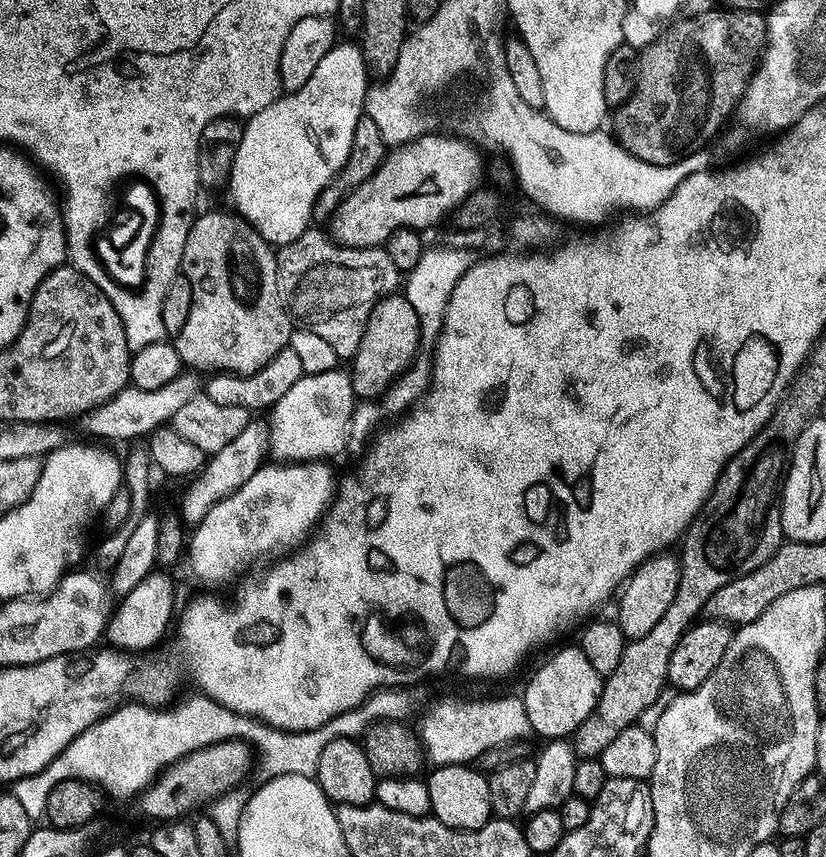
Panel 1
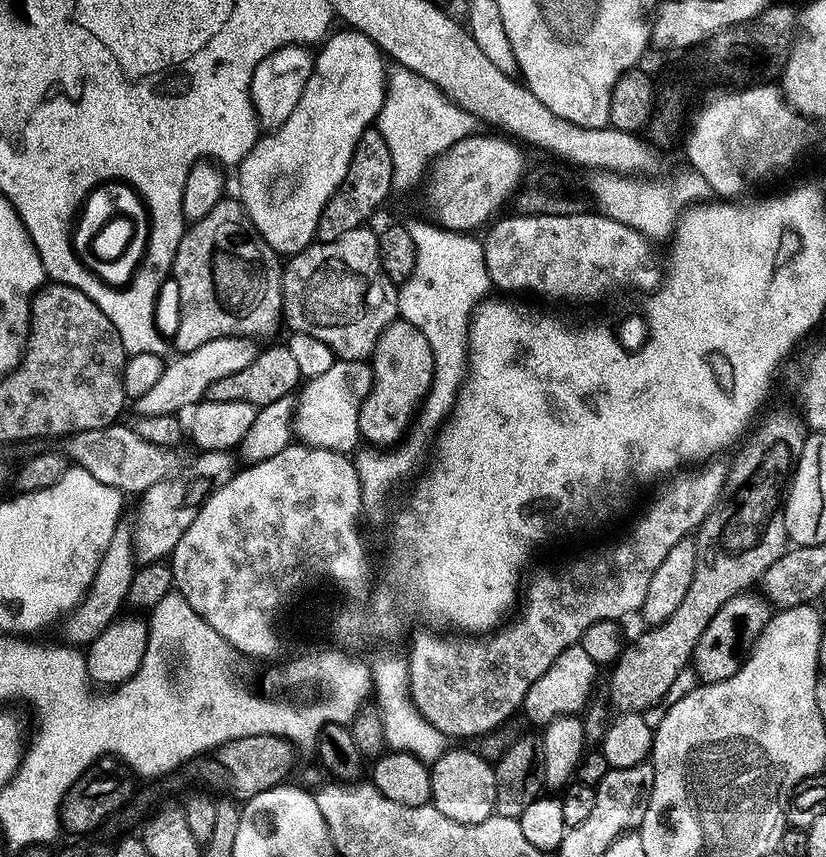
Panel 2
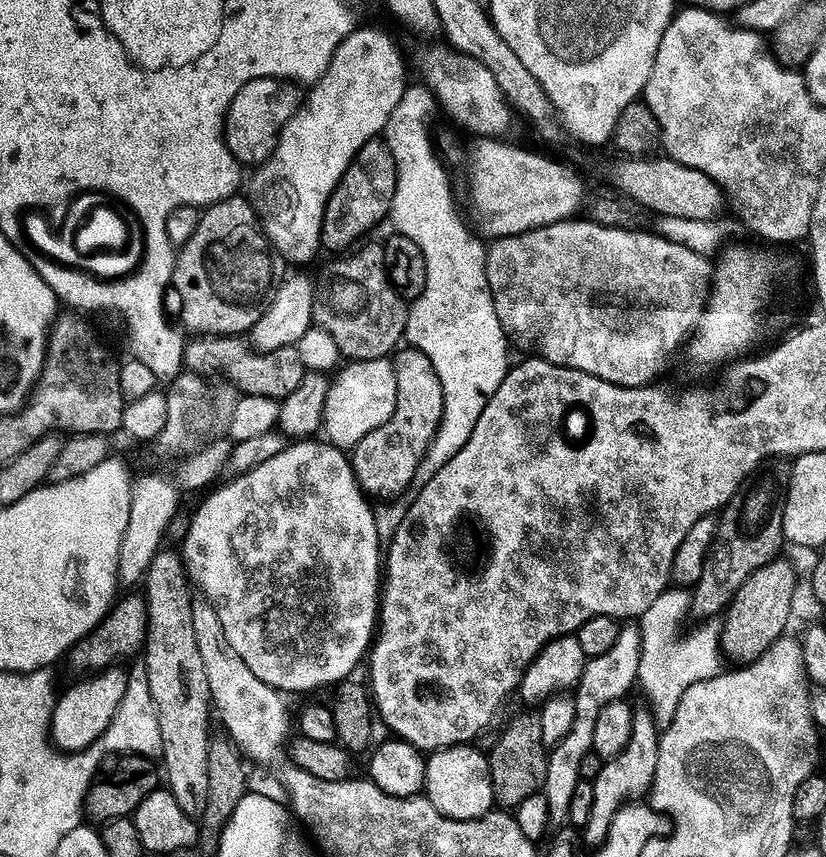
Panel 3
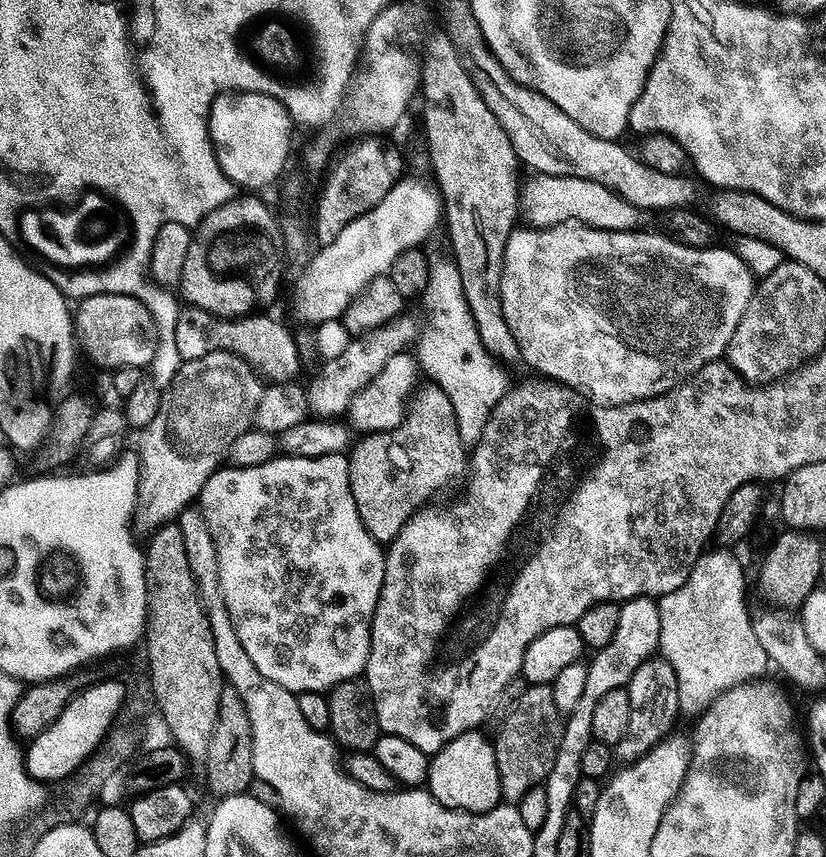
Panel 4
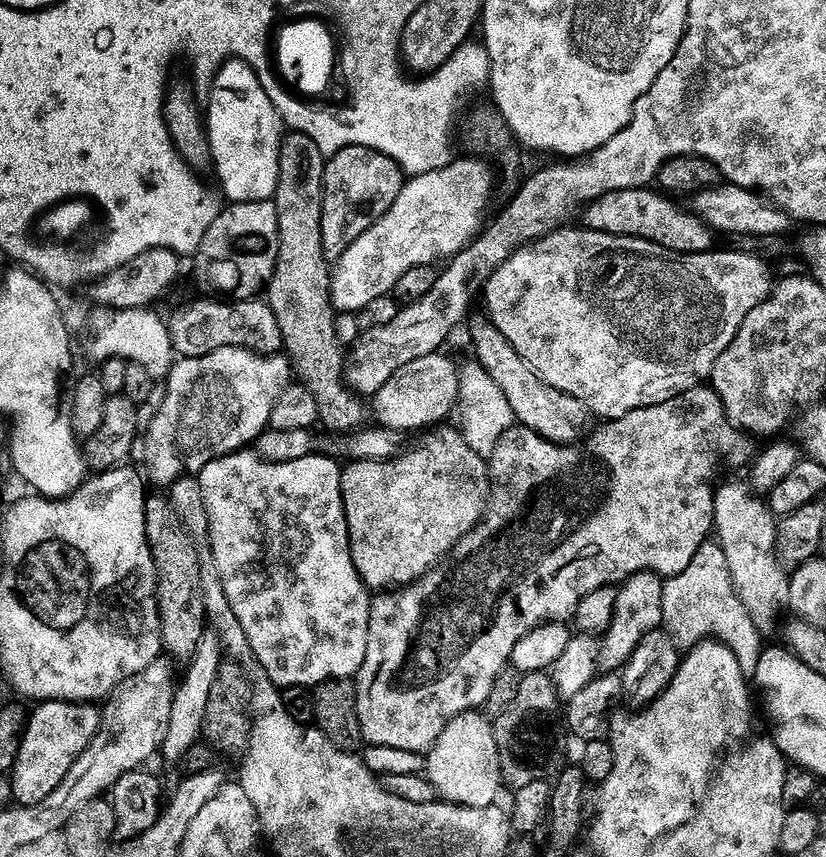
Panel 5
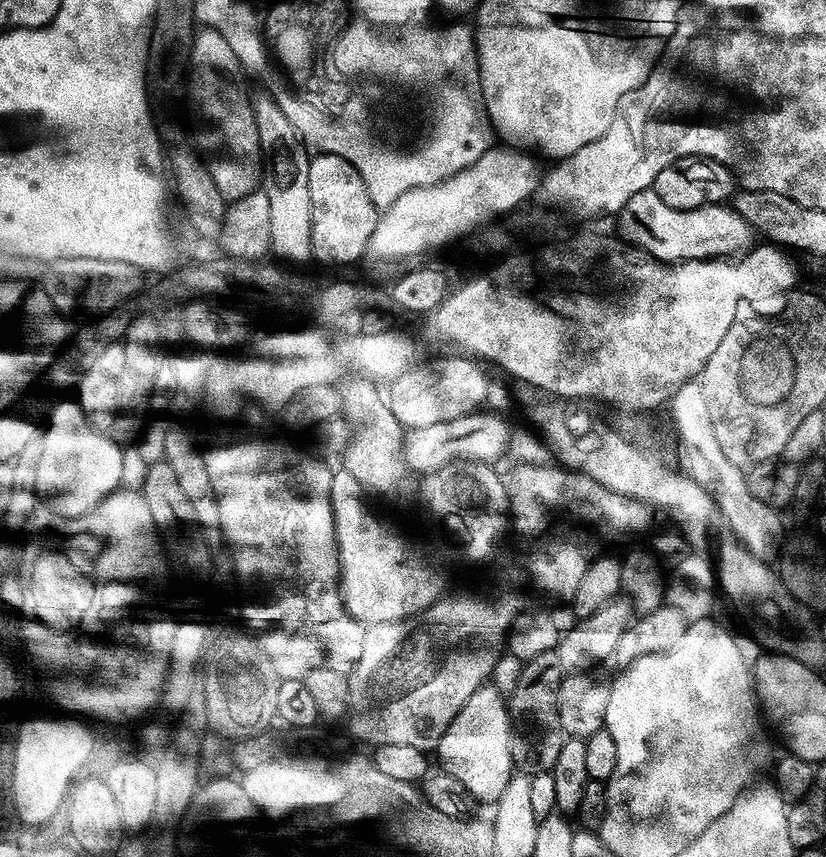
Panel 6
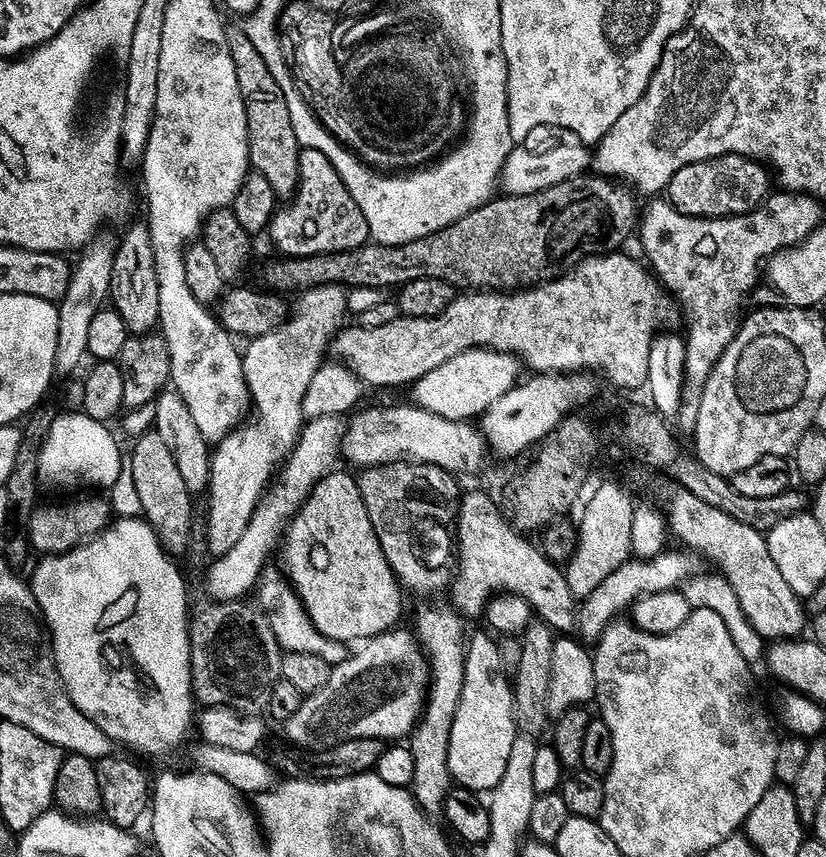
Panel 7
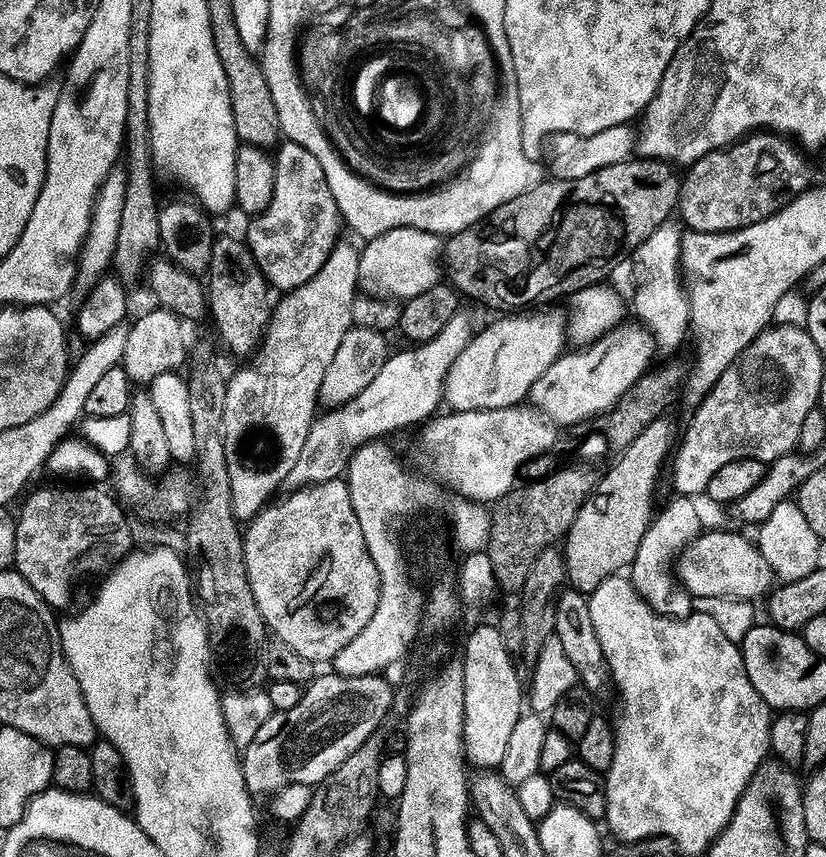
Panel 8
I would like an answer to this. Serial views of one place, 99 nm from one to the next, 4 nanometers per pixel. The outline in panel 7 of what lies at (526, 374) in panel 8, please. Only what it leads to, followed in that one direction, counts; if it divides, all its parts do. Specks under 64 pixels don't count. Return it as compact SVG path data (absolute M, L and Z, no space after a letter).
M471 348L442 362L442 366L434 366L434 370L422 374L422 378L411 385L411 399L417 408L425 408L430 414L438 414L447 420L471 421L481 416L494 402L498 402L502 394L516 387L521 379L520 368L521 361L511 352Z

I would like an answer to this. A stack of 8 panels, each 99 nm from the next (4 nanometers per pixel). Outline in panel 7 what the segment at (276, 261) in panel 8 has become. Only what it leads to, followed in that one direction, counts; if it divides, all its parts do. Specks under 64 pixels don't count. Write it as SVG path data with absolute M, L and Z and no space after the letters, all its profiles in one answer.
M301 148L298 158L298 182L285 206L277 207L266 229L280 256L317 256L327 252L345 252L359 248L369 239L366 218L358 210L358 202L350 198L350 190L342 182L338 170L322 154L322 150Z

